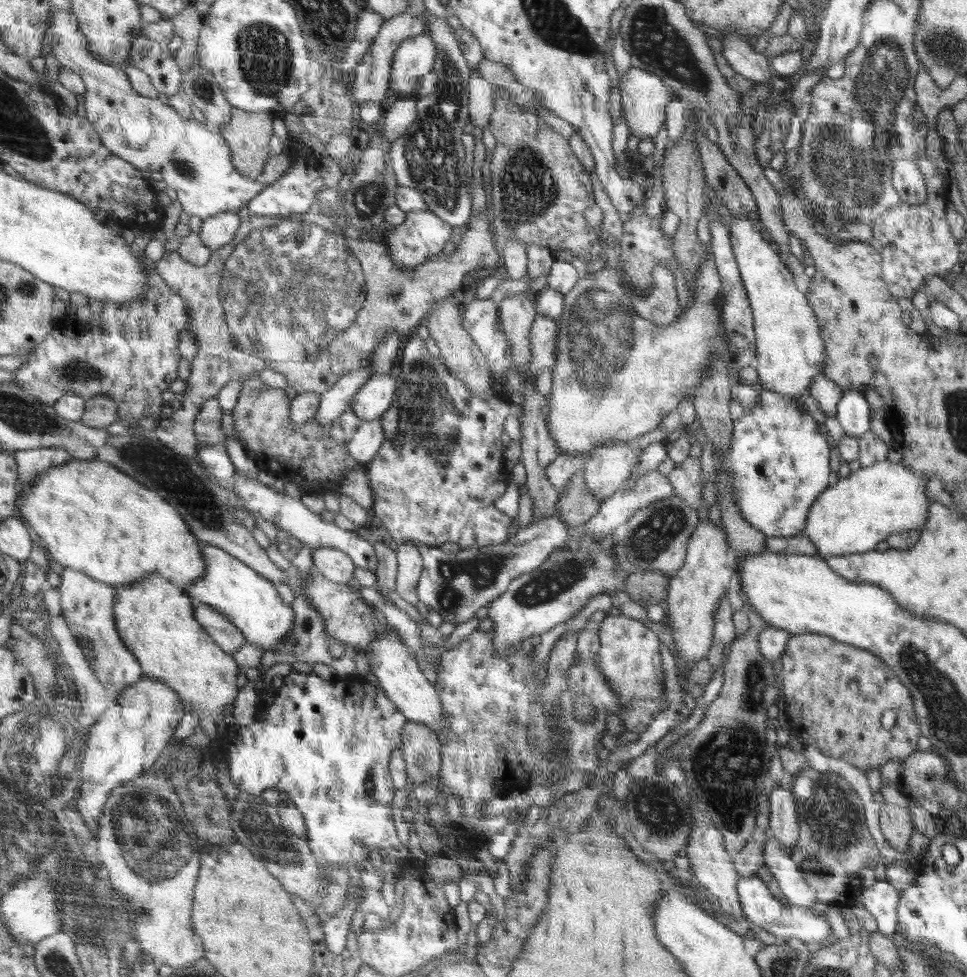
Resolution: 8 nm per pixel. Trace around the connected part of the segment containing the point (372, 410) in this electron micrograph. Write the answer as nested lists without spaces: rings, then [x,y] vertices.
[[[391,372],[373,374],[358,392],[349,406],[362,421],[373,421],[388,412],[397,396],[398,378]]]

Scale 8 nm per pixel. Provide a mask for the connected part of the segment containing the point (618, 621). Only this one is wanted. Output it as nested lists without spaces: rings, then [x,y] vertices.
[[[607,614],[601,622],[599,630],[601,650],[598,650],[598,669],[606,675],[606,681],[616,691],[620,705],[627,708],[632,699],[652,698],[656,701],[664,696],[664,669],[660,652],[658,652],[658,636],[650,632],[642,622],[630,620],[623,614]]]

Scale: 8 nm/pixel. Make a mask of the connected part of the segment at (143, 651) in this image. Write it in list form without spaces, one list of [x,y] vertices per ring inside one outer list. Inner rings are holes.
[[[160,574],[153,575],[146,581],[136,582],[136,584],[118,586],[116,589],[118,589],[118,603],[116,604],[118,631],[130,651],[136,653],[146,676],[172,686],[184,700],[186,713],[197,714],[201,720],[231,719],[232,709],[243,689],[241,685],[238,685],[238,678],[241,678],[240,665],[236,662],[234,655],[220,646],[205,626],[198,622],[195,607],[197,603],[188,592]]]

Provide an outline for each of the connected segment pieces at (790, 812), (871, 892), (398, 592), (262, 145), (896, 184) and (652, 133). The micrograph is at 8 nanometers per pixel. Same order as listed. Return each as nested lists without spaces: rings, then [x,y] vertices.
[[[781,786],[770,789],[769,834],[781,843],[784,851],[789,852],[801,837],[799,820],[794,804],[794,793]]]
[[[877,880],[872,886],[862,888],[859,904],[864,913],[868,913],[876,920],[879,934],[892,937],[899,928],[899,891],[887,880]]]
[[[404,541],[396,548],[396,554],[397,576],[395,579],[395,595],[419,607],[417,584],[424,571],[420,551],[414,541]]]
[[[235,107],[232,122],[224,124],[220,131],[234,151],[234,164],[242,174],[257,179],[265,170],[268,140],[272,138],[270,112],[248,112]]]
[[[896,159],[892,167],[892,186],[899,197],[908,204],[926,200],[926,183],[920,167],[908,159]]]
[[[630,67],[623,75],[620,85],[622,94],[622,115],[630,134],[637,132],[641,139],[655,139],[662,123],[666,122],[666,106],[670,103],[672,90],[666,87],[656,74],[650,74],[641,68]]]

